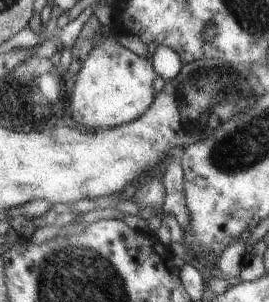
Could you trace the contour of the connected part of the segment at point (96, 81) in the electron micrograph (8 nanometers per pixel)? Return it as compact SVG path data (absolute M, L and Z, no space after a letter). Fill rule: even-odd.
M107 34L88 53L74 76L69 108L73 112L71 124L81 129L113 128L139 118L153 102L151 83L156 74L150 59L139 57L121 46Z

